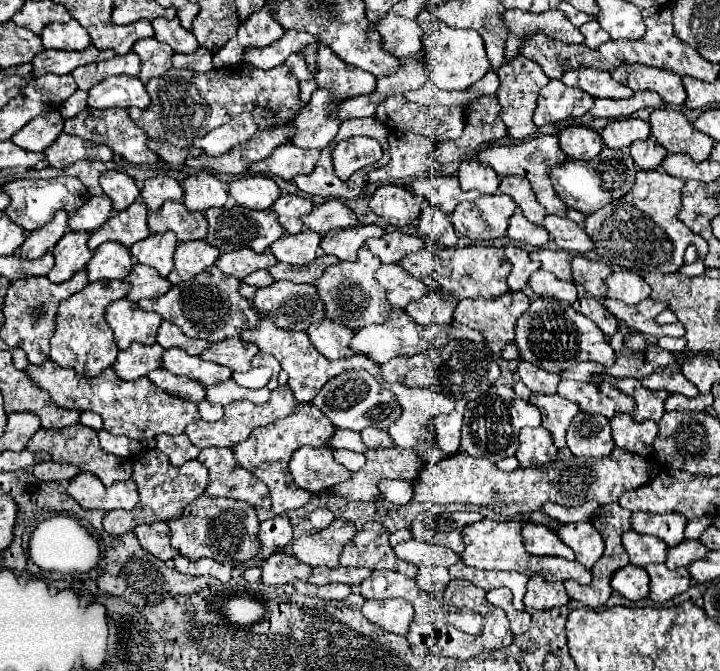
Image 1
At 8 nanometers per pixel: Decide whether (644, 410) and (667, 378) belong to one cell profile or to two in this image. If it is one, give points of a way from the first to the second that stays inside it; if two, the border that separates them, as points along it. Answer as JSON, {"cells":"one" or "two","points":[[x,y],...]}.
{"cells":"two","points":[[641,380],[641,384],[644,387],[646,387],[646,389],[664,390],[667,391],[669,394]]}

